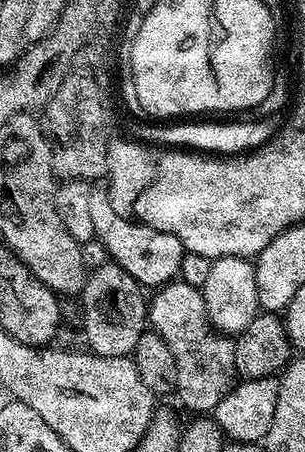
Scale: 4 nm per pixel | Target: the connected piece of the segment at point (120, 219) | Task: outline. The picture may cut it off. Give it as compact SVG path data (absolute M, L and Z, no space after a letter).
M94 191L91 195L91 220L95 227L95 238L110 253L112 264L123 267L131 279L135 279L142 287L160 287L169 284L180 274L181 260L185 249L175 239L175 235L167 235L163 231L155 231L149 225L134 219L124 217L121 209L116 209L110 201L108 192Z

